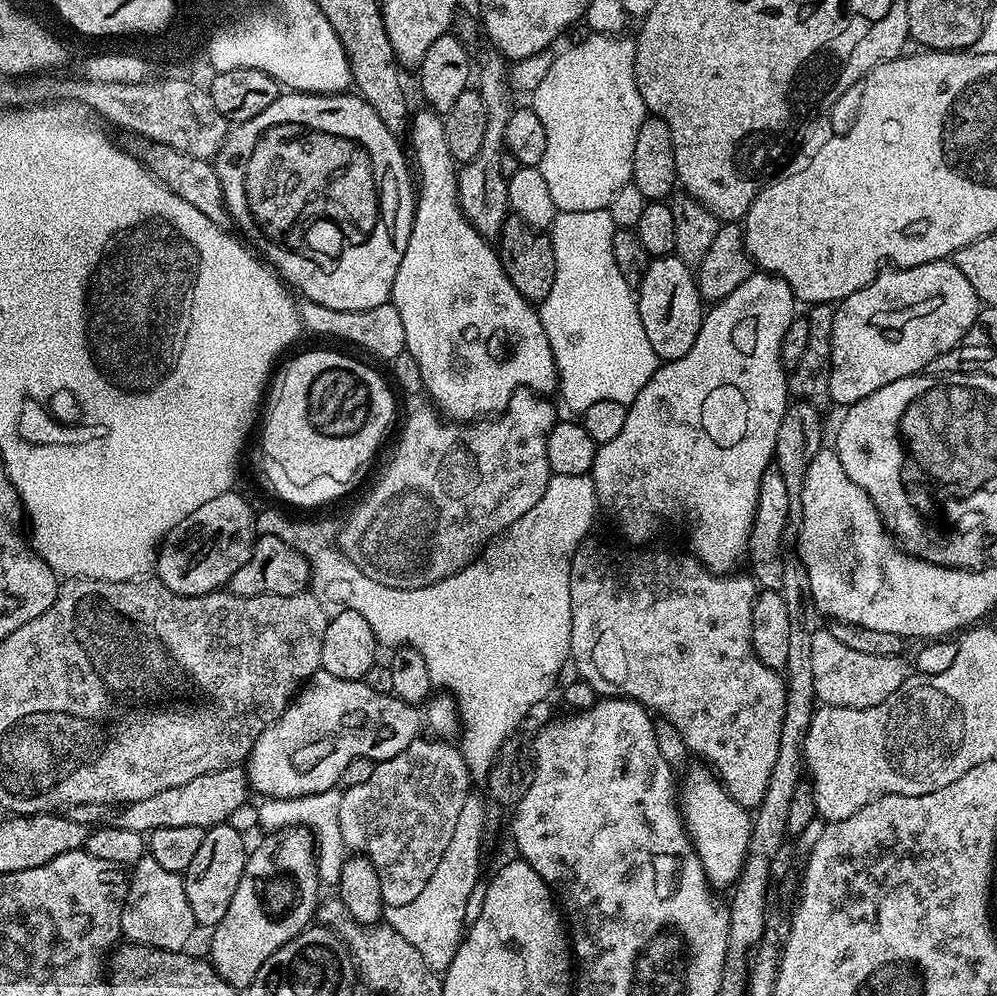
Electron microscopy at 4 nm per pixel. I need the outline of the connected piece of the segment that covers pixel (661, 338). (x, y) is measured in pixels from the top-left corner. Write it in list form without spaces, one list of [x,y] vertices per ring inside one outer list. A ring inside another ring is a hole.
[[[658,256],[649,263],[646,274],[638,286],[636,305],[642,318],[642,330],[646,330],[646,338],[650,338],[650,346],[654,346],[654,354],[661,361],[682,358],[688,353],[690,346],[694,346],[694,338],[698,338],[698,330],[704,321],[706,304],[700,295],[700,285],[693,269],[679,256]]]

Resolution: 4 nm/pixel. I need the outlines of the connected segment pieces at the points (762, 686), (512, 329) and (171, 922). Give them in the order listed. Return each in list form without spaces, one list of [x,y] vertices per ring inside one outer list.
[[[592,544],[582,546],[576,552],[576,557],[572,560],[572,570],[570,572],[570,602],[572,603],[572,625],[570,626],[570,646],[572,651],[570,658],[577,663],[578,674],[580,679],[585,680],[590,684],[592,689],[596,691],[601,697],[607,698],[610,696],[623,696],[626,700],[637,700],[643,708],[648,709],[649,713],[657,714],[661,712],[662,715],[668,719],[668,724],[674,731],[680,735],[680,740],[692,752],[697,752],[701,756],[705,765],[711,766],[720,783],[723,784],[724,789],[730,794],[730,798],[734,798],[734,802],[738,802],[738,806],[755,810],[759,808],[762,798],[766,798],[766,790],[770,786],[770,774],[774,774],[774,762],[778,758],[778,746],[782,738],[782,718],[786,714],[786,696],[787,690],[785,688],[785,677],[781,675],[777,669],[766,666],[758,658],[756,647],[752,645],[752,611],[756,605],[756,597],[758,595],[758,585],[751,575],[744,574],[744,576],[736,576],[740,574],[721,574],[718,572],[711,572],[706,565],[697,560],[695,555],[687,554],[688,556],[679,556],[676,552],[644,552],[648,550],[628,550],[632,552],[619,552],[618,549],[608,549],[604,544]]]
[[[423,110],[424,112],[420,112],[411,117],[410,120],[410,137],[412,136],[412,152],[410,148],[410,156],[414,161],[414,172],[418,177],[418,187],[415,189],[414,195],[416,197],[416,212],[412,215],[412,229],[410,230],[410,238],[408,239],[408,245],[406,246],[406,250],[402,254],[402,262],[398,266],[398,274],[394,274],[394,286],[392,287],[392,298],[391,304],[396,307],[398,310],[398,314],[402,317],[402,330],[406,330],[406,342],[404,343],[405,349],[408,353],[414,358],[414,362],[418,362],[418,366],[422,370],[422,382],[424,383],[424,392],[427,395],[432,395],[431,403],[435,405],[437,409],[449,421],[452,422],[475,422],[481,418],[492,418],[497,414],[504,411],[507,408],[508,403],[510,402],[510,398],[513,394],[516,393],[520,388],[528,388],[532,392],[538,392],[541,394],[552,394],[557,391],[558,385],[560,383],[560,375],[558,374],[558,370],[556,369],[556,359],[554,358],[554,354],[550,350],[550,342],[546,338],[546,330],[542,326],[542,322],[540,321],[540,314],[537,308],[537,305],[533,303],[533,301],[526,299],[522,294],[518,294],[518,290],[514,290],[514,282],[510,282],[510,278],[506,274],[506,270],[502,266],[502,262],[500,261],[499,251],[495,247],[492,248],[490,245],[489,237],[483,236],[482,233],[476,229],[476,227],[469,222],[462,214],[462,210],[460,209],[460,202],[458,200],[458,182],[456,181],[458,175],[458,161],[450,154],[450,146],[446,146],[446,130],[444,129],[444,117],[443,115],[437,114],[431,110]]]
[[[145,855],[131,869],[128,899],[124,902],[120,930],[125,941],[144,944],[148,948],[161,948],[171,952],[187,949],[188,939],[198,925],[190,902],[186,902],[186,886],[181,873],[165,870],[154,858]]]

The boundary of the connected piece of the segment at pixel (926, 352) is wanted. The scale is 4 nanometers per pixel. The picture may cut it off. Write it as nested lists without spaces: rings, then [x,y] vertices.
[[[951,259],[926,262],[922,266],[914,266],[913,268],[896,268],[895,270],[881,271],[880,275],[875,276],[865,288],[850,294],[846,299],[839,301],[835,305],[836,313],[832,323],[832,369],[830,370],[830,386],[828,387],[831,403],[841,404],[841,406],[857,404],[862,398],[874,394],[874,390],[882,390],[882,386],[890,386],[890,382],[898,382],[898,378],[923,373],[928,364],[934,362],[934,358],[946,354],[951,348],[960,347],[961,338],[976,325],[981,307],[980,300],[974,294],[974,286],[970,286],[970,282],[966,282],[962,270],[958,270],[958,266]]]

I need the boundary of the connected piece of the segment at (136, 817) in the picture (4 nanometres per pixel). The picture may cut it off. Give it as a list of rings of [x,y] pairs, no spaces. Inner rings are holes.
[[[240,766],[223,768],[202,774],[202,778],[193,778],[191,782],[182,782],[182,786],[170,786],[170,790],[150,794],[150,798],[123,805],[115,813],[114,824],[122,830],[145,834],[162,826],[198,826],[207,830],[216,824],[231,821],[232,815],[247,802],[248,796],[250,797],[250,785],[245,769]]]

